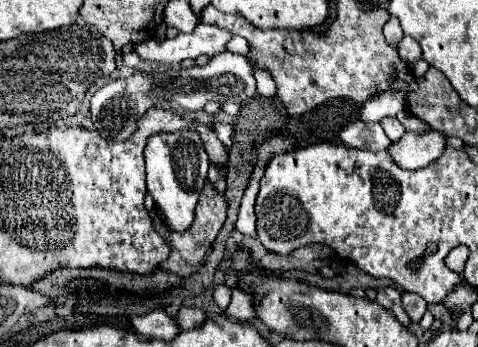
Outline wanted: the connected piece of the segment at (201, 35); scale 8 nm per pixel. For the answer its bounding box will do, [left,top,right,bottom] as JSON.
[134,24,232,64]

